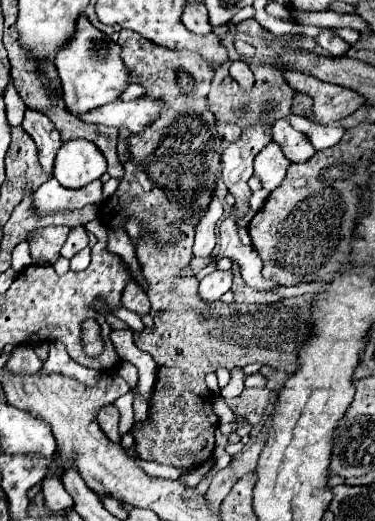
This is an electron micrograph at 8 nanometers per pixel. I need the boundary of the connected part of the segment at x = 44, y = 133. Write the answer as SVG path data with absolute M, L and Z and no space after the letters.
M27 107L21 127L35 141L37 151L39 151L39 163L43 165L43 171L51 173L53 171L53 159L61 147L61 137L59 137L55 123L43 111Z

